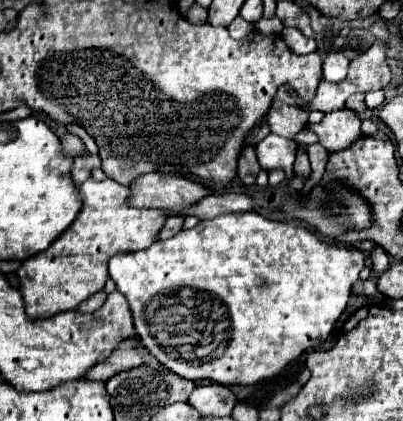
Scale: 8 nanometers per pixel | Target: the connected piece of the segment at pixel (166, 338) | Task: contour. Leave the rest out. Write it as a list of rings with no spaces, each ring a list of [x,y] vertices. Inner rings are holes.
[[[246,211],[246,213],[220,215],[210,221],[200,221],[194,229],[188,229],[188,231],[182,229],[174,237],[166,241],[156,241],[154,245],[142,251],[118,253],[108,261],[108,271],[110,271],[110,279],[116,283],[116,289],[128,299],[138,337],[142,339],[146,349],[150,349],[150,353],[158,357],[160,363],[164,363],[172,373],[190,381],[212,379],[220,385],[254,385],[258,381],[278,375],[290,361],[298,359],[308,349],[320,347],[328,339],[336,319],[342,315],[342,311],[350,301],[350,289],[358,281],[358,275],[364,267],[364,259],[366,259],[364,253],[358,251],[356,247],[326,243],[316,233],[312,233],[302,225],[270,221],[254,211]]]

